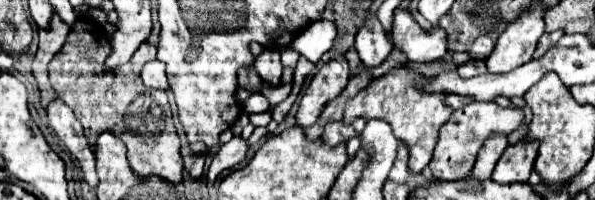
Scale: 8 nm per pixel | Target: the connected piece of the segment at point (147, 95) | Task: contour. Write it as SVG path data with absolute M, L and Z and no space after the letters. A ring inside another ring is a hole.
M78 19L64 47L54 55L54 61L50 61L52 87L78 117L78 121L84 127L84 135L92 147L96 145L100 133L112 131L128 147L128 163L136 175L158 175L164 181L180 183L184 171L180 157L180 137L172 123L168 97L164 95L164 91L160 97L158 91L144 87L138 69L134 75L120 73L116 77L114 73L110 73L102 77L102 61L106 53L108 37L102 31L98 31L94 23Z

